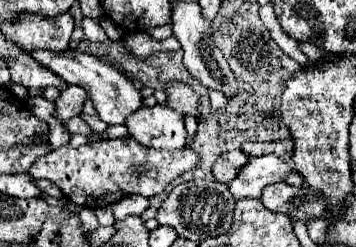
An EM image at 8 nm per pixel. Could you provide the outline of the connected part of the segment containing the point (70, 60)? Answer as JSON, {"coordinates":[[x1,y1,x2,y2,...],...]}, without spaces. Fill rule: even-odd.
{"coordinates":[[34,51,32,57,40,61,44,67,52,69,56,75,60,75,68,85,84,85,84,89,88,89,88,97,92,99,98,111,98,117,108,125,124,123,128,115,142,107,142,95,132,85,132,81,120,75,112,65,100,61,98,57,84,53,54,53,54,51]]}

